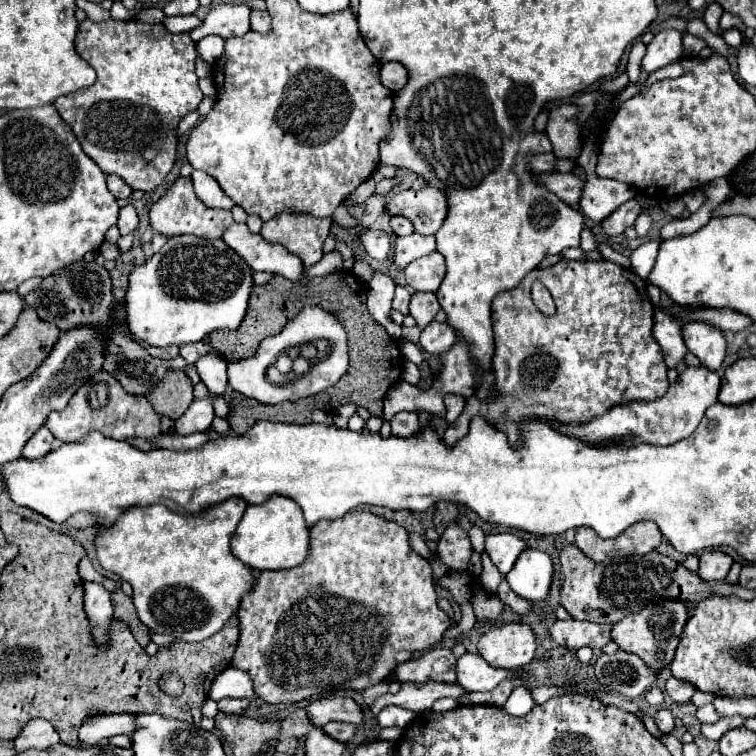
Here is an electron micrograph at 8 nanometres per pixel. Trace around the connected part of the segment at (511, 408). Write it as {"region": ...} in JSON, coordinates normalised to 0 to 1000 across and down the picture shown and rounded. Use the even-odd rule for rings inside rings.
{"region":[[[742,343],[726,356],[702,358],[689,369],[684,382],[673,382],[673,388],[660,388],[652,396],[652,438],[655,438],[655,467],[652,467],[652,491],[657,501],[657,515],[663,517],[660,528],[634,530],[628,522],[618,528],[612,546],[604,552],[599,562],[589,570],[586,583],[591,589],[602,589],[610,578],[618,575],[620,557],[628,549],[644,554],[647,562],[655,560],[657,552],[673,549],[676,557],[684,552],[713,549],[747,560],[769,560],[782,552],[792,552],[813,536],[827,530],[864,530],[885,515],[882,504],[882,483],[877,478],[874,462],[864,448],[864,403],[853,385],[853,372],[840,364],[835,356],[813,351],[808,345],[779,345],[779,343]],[[705,372],[716,372],[731,390],[737,414],[724,419],[718,417],[700,390]]]}

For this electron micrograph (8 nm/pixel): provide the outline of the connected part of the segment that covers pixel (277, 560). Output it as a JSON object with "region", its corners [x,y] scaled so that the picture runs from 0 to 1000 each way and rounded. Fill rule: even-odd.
{"region":[[[358,657],[356,663],[345,665],[345,668],[329,668],[321,687],[316,689],[311,708],[306,713],[306,731],[324,747],[329,747],[337,755],[369,755],[369,753],[388,753],[393,747],[398,747],[406,737],[409,729],[409,700],[403,700],[403,689],[401,689],[401,679],[398,671],[393,665],[388,665],[380,657]]]}

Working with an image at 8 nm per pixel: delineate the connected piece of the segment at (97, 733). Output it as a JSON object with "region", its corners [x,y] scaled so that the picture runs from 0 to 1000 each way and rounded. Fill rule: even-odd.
{"region":[[[134,946],[120,948],[104,964],[104,983],[107,988],[128,985],[134,978],[144,978],[152,972],[173,972],[179,967],[179,948],[176,946]]]}

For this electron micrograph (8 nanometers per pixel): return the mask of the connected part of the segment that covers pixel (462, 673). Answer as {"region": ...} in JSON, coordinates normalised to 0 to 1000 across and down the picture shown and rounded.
{"region":[[[615,864],[604,872],[604,903],[618,914],[649,914],[655,911],[668,896],[697,896],[694,888],[673,888],[673,885],[655,885],[642,877],[639,869],[628,864]]]}

